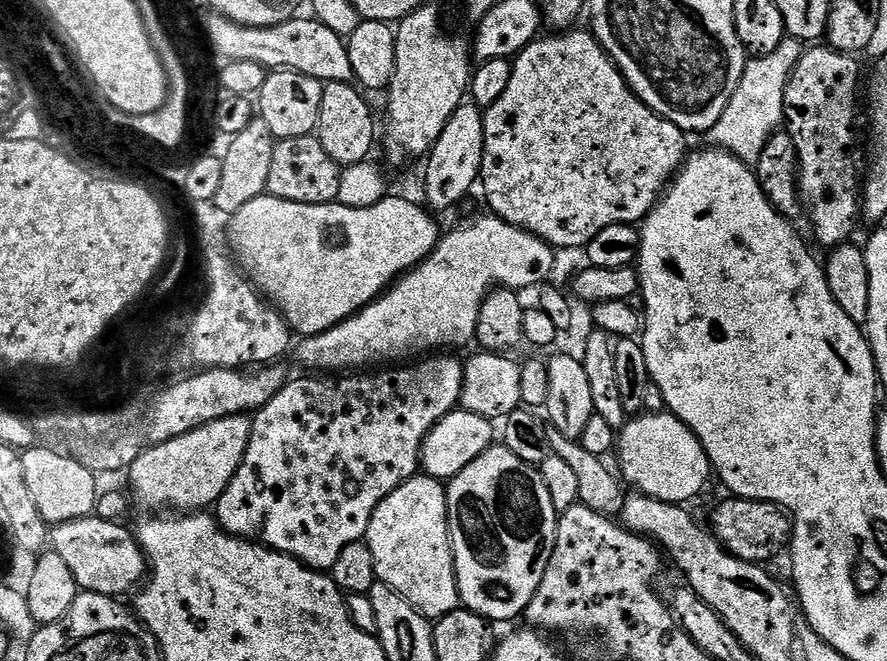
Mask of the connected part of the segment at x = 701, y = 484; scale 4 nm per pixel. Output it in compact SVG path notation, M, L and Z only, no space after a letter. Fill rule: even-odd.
M640 414L629 419L619 429L614 452L620 455L619 475L628 479L639 495L684 506L708 484L710 465L702 442L671 414Z

